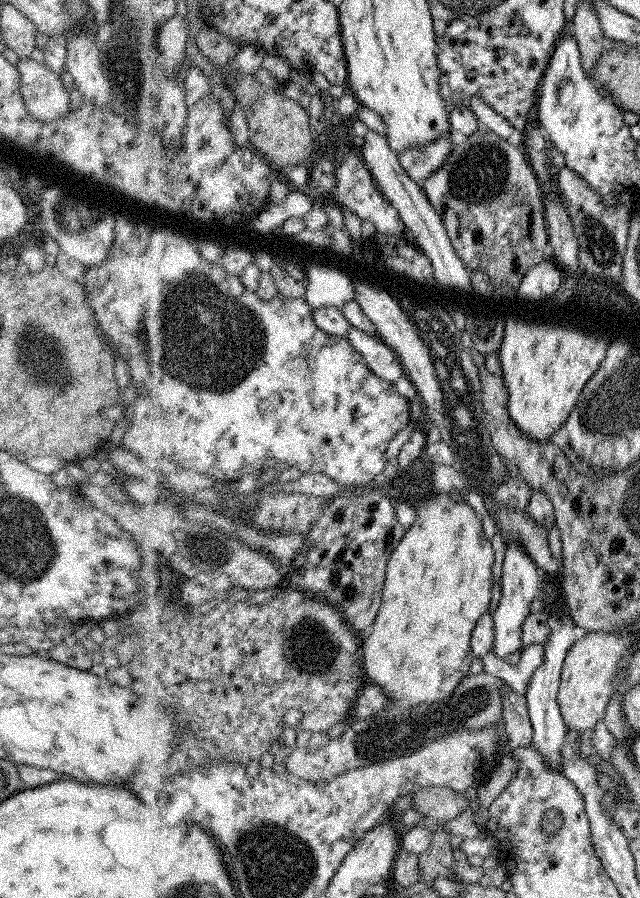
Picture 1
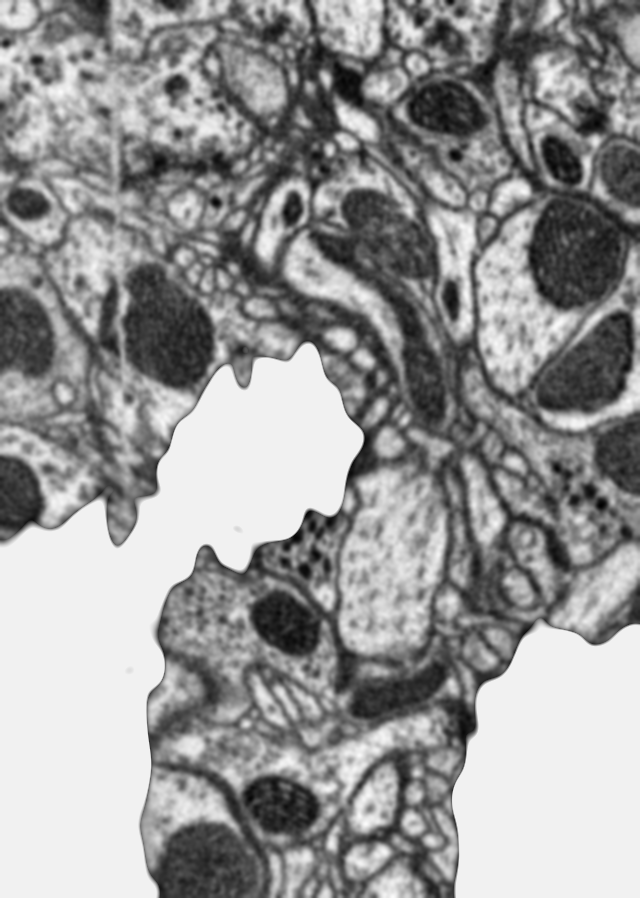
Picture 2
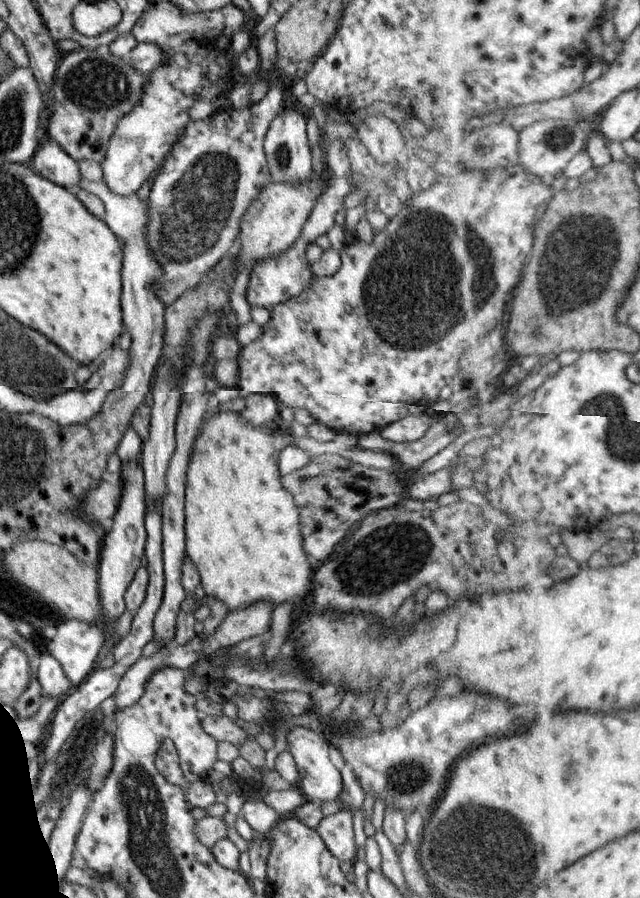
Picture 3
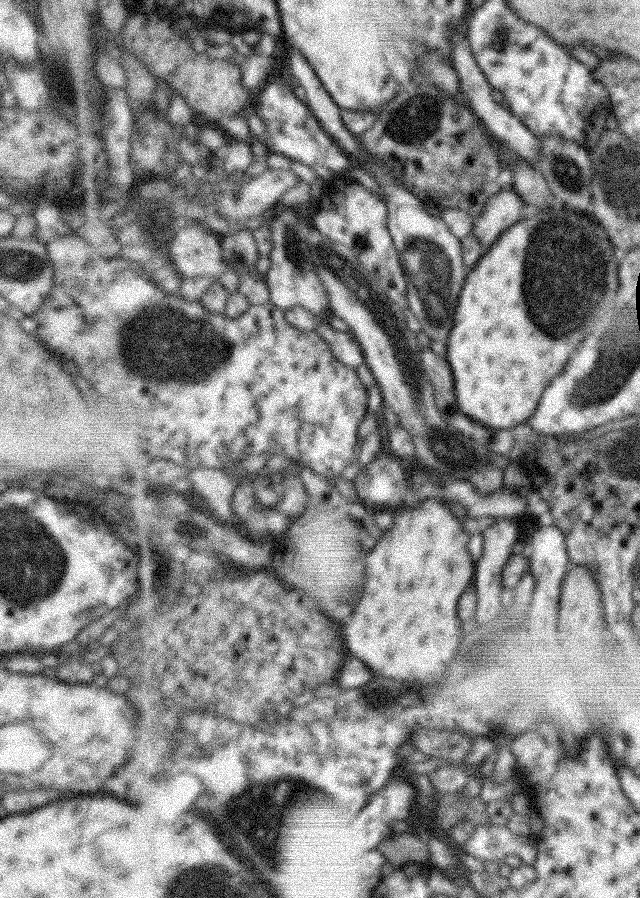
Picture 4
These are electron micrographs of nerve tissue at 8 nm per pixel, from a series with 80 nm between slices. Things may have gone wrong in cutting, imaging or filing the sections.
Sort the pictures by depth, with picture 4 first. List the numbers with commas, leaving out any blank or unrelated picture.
4, 1, 2, 3

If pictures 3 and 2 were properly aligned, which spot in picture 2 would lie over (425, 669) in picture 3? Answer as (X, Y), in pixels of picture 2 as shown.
(257, 716)

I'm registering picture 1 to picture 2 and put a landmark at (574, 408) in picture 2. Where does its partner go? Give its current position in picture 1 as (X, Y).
(606, 435)

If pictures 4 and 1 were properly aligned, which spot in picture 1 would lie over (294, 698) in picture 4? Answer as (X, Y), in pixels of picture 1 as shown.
(297, 735)

